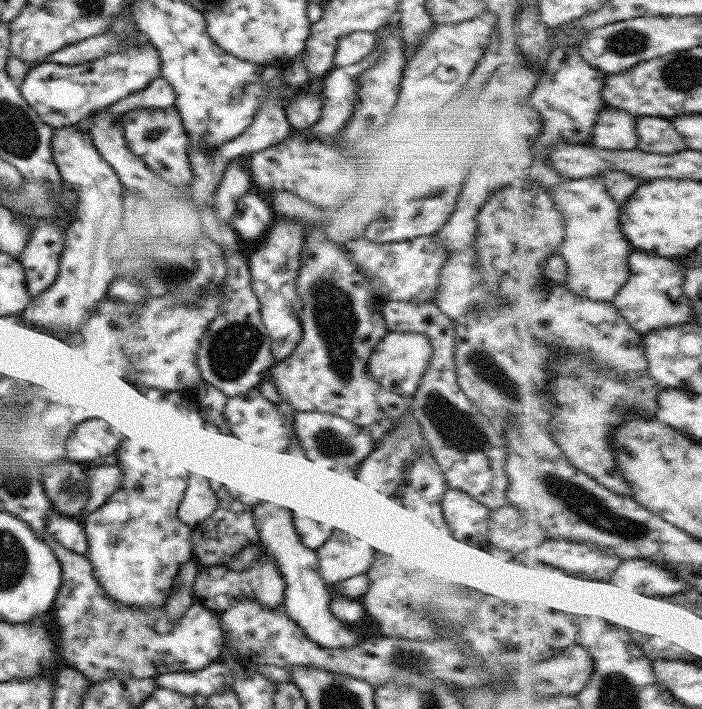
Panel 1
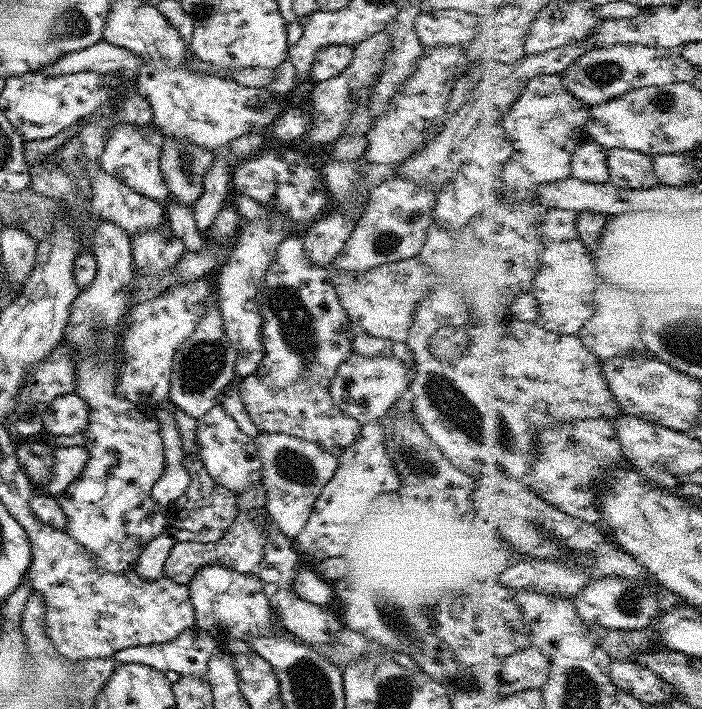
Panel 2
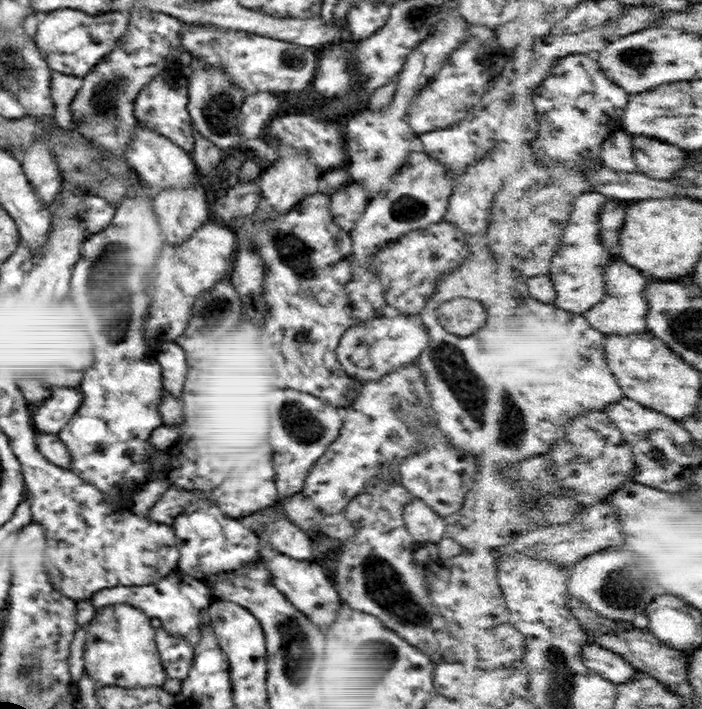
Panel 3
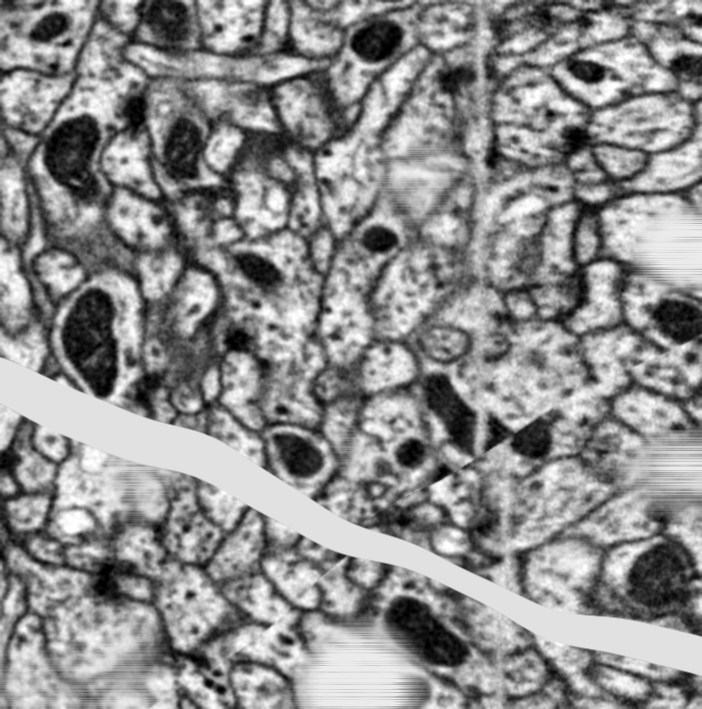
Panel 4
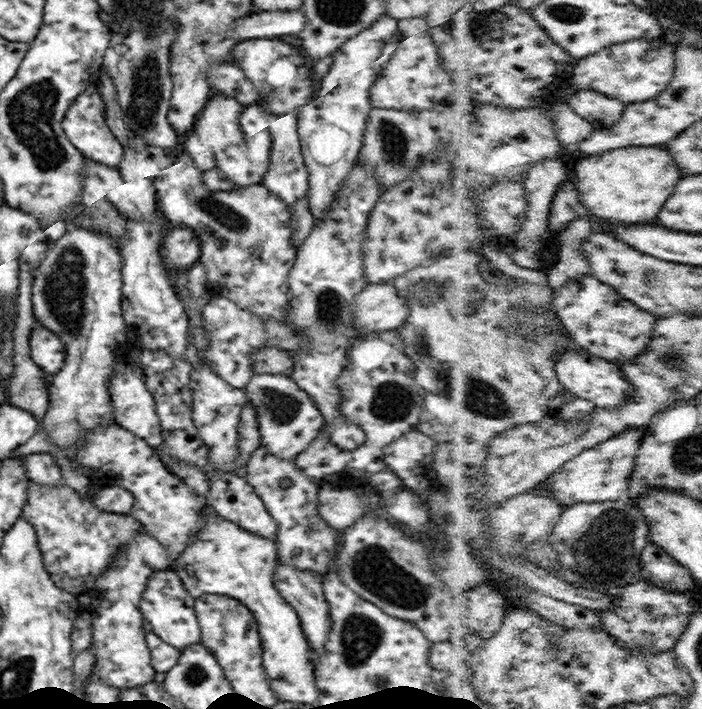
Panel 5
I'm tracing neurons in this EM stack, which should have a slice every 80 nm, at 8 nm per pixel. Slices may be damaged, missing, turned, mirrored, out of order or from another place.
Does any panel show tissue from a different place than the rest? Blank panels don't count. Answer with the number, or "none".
none

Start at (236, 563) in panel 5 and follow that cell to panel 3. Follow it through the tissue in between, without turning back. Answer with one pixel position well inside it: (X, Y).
(294, 648)

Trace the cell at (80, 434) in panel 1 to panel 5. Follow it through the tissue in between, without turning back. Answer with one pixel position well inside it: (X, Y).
(48, 352)

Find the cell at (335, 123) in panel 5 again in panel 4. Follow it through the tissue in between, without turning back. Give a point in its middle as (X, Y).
(349, 172)

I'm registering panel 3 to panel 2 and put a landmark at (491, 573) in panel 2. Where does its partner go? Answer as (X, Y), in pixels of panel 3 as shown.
(481, 548)

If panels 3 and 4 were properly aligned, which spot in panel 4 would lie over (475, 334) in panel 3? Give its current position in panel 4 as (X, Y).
(456, 359)

